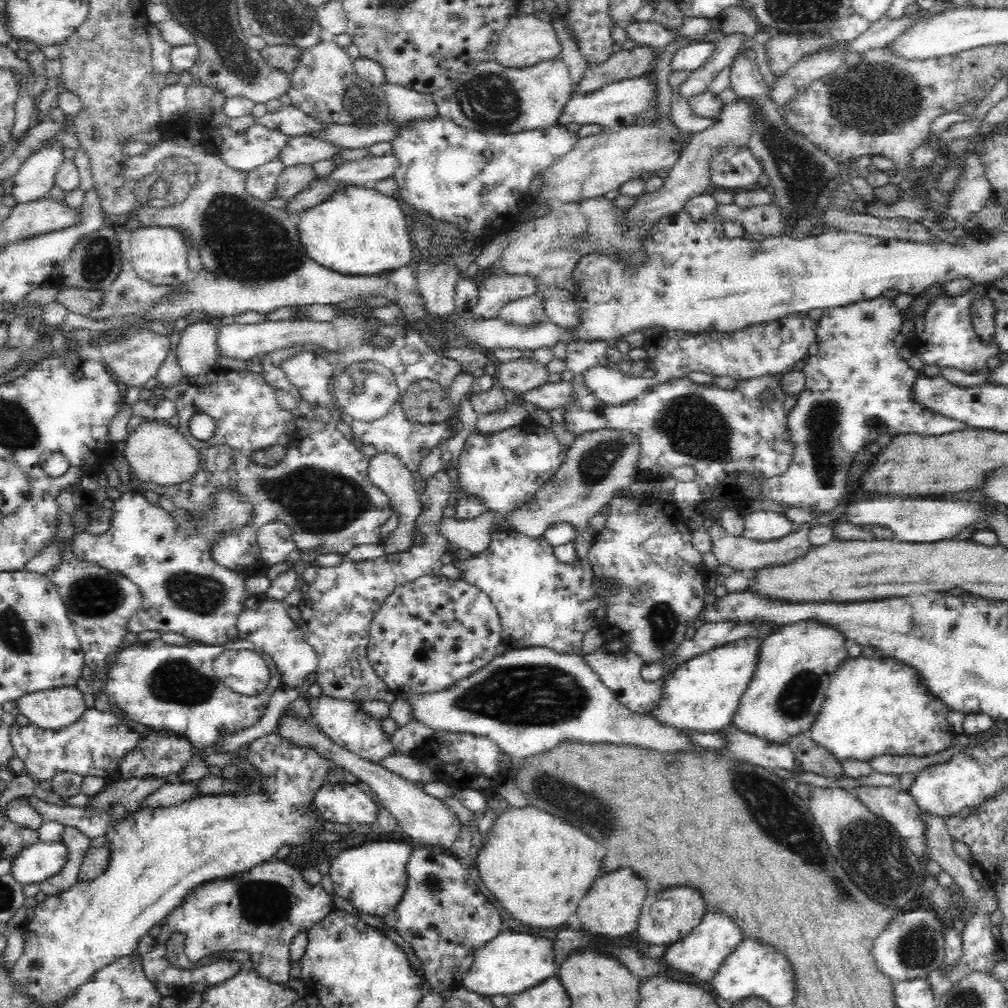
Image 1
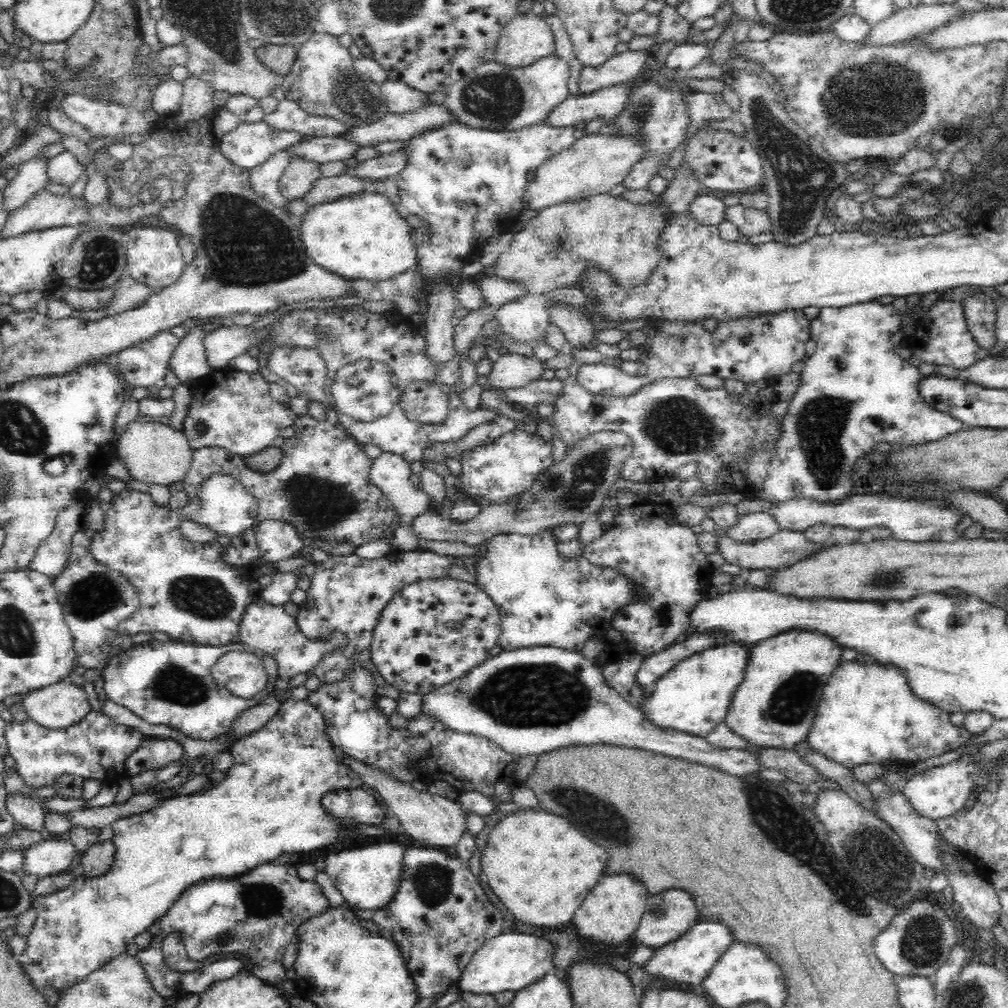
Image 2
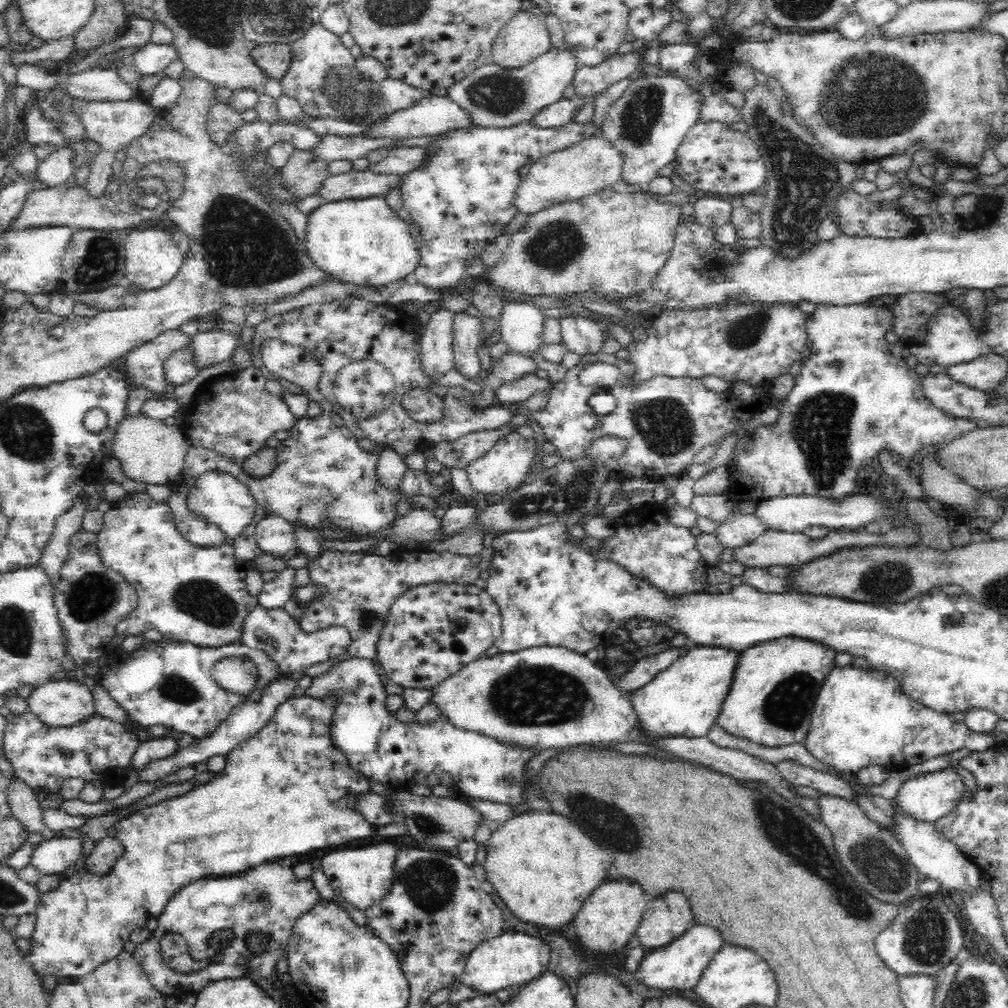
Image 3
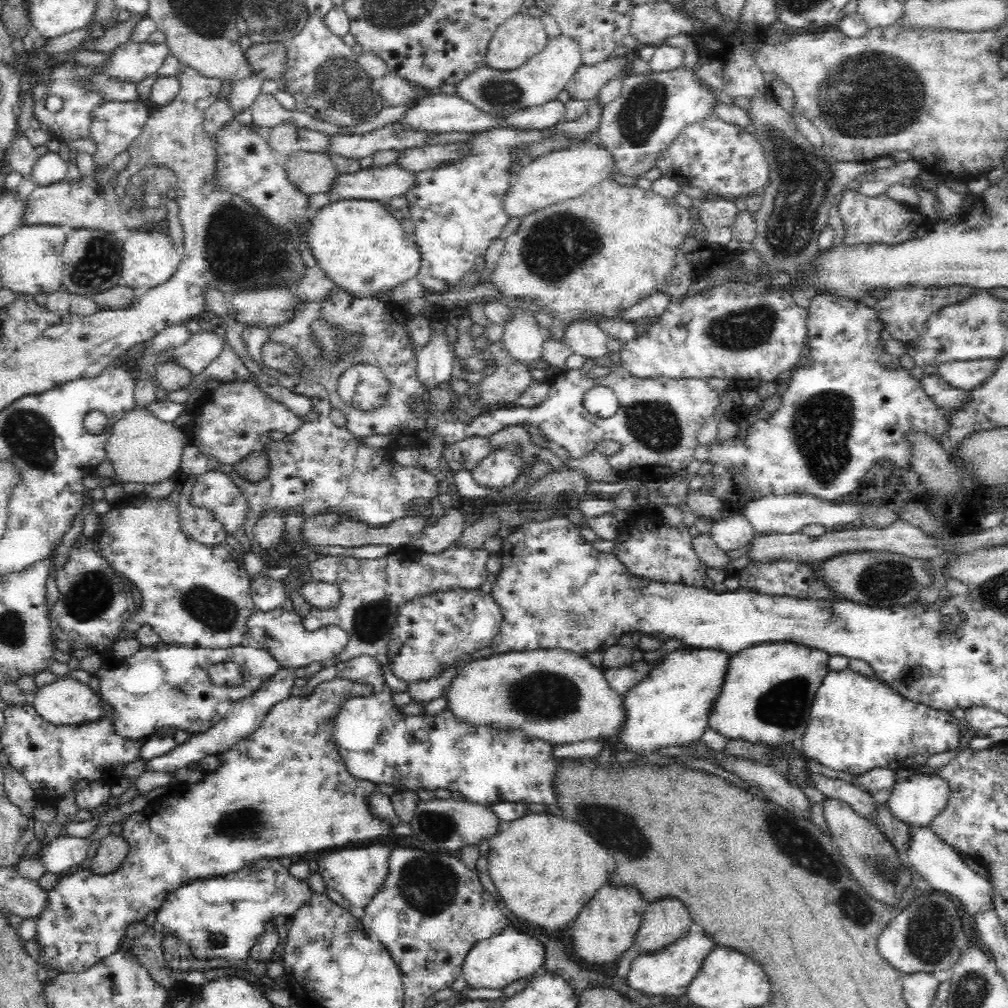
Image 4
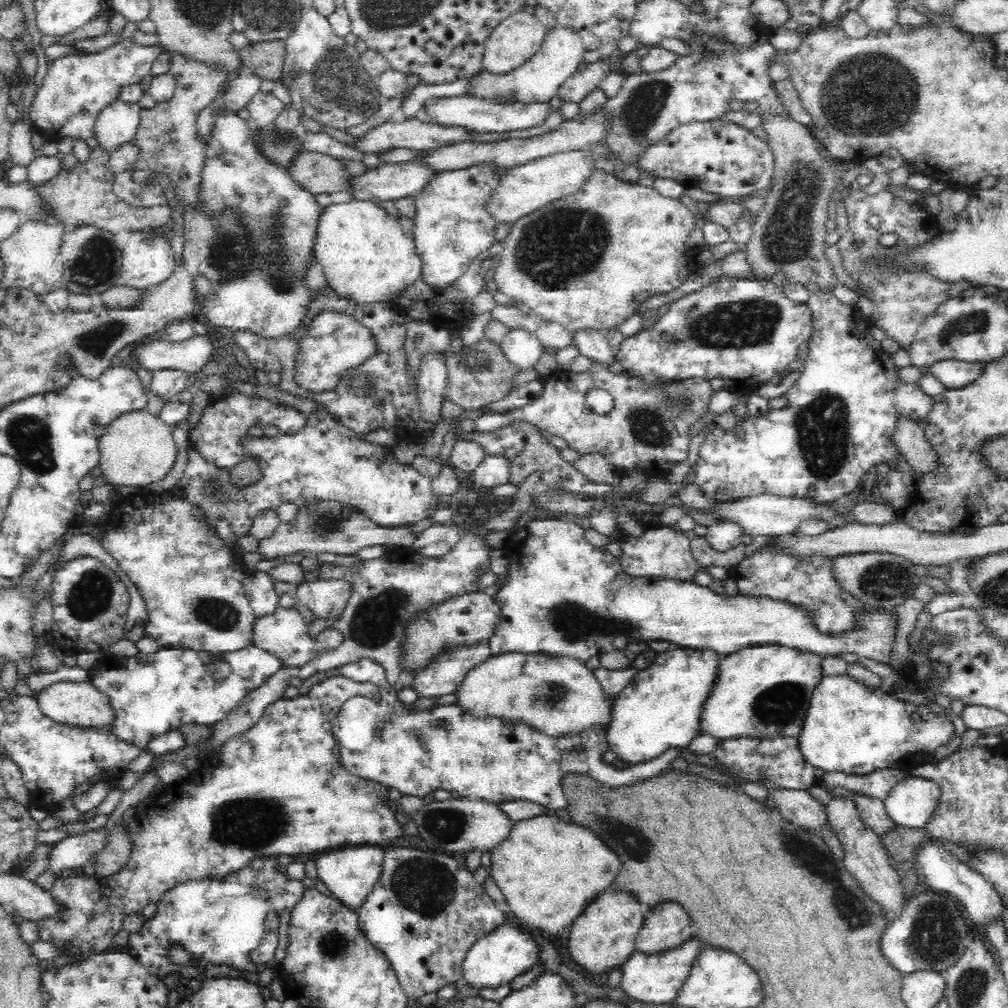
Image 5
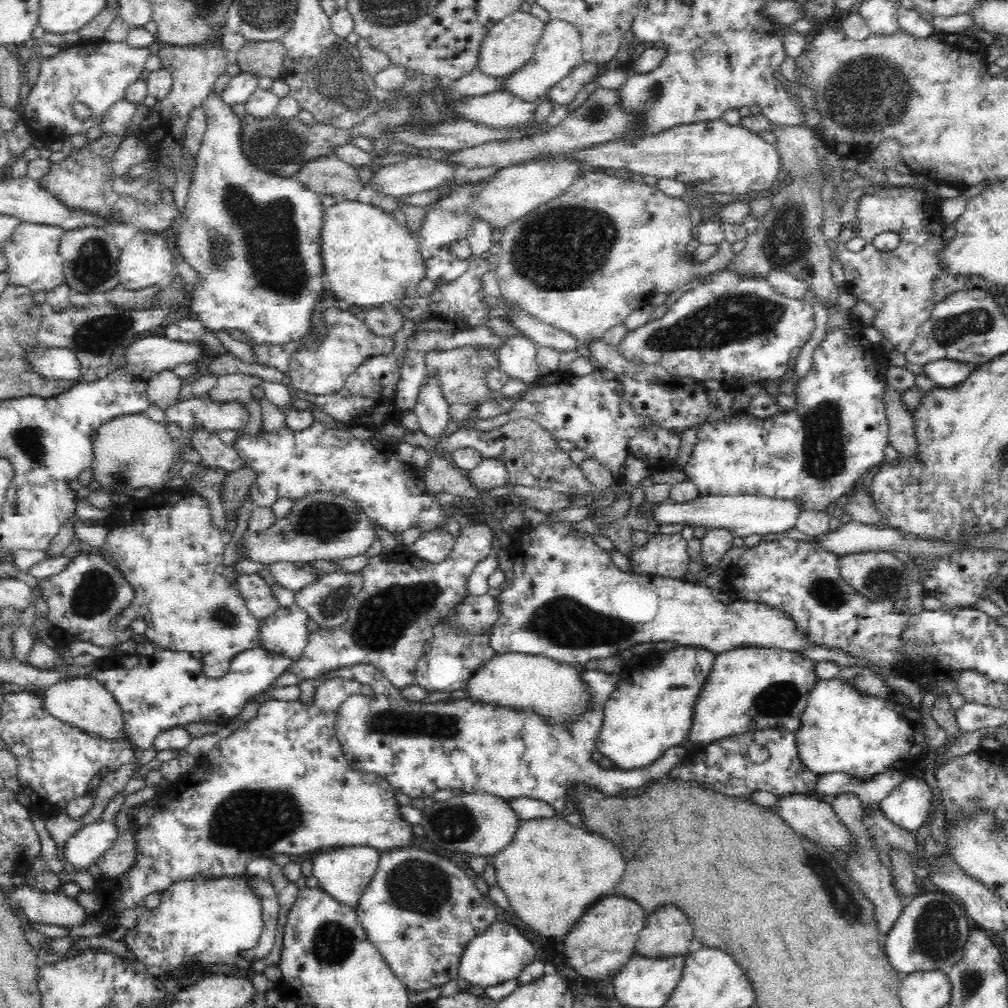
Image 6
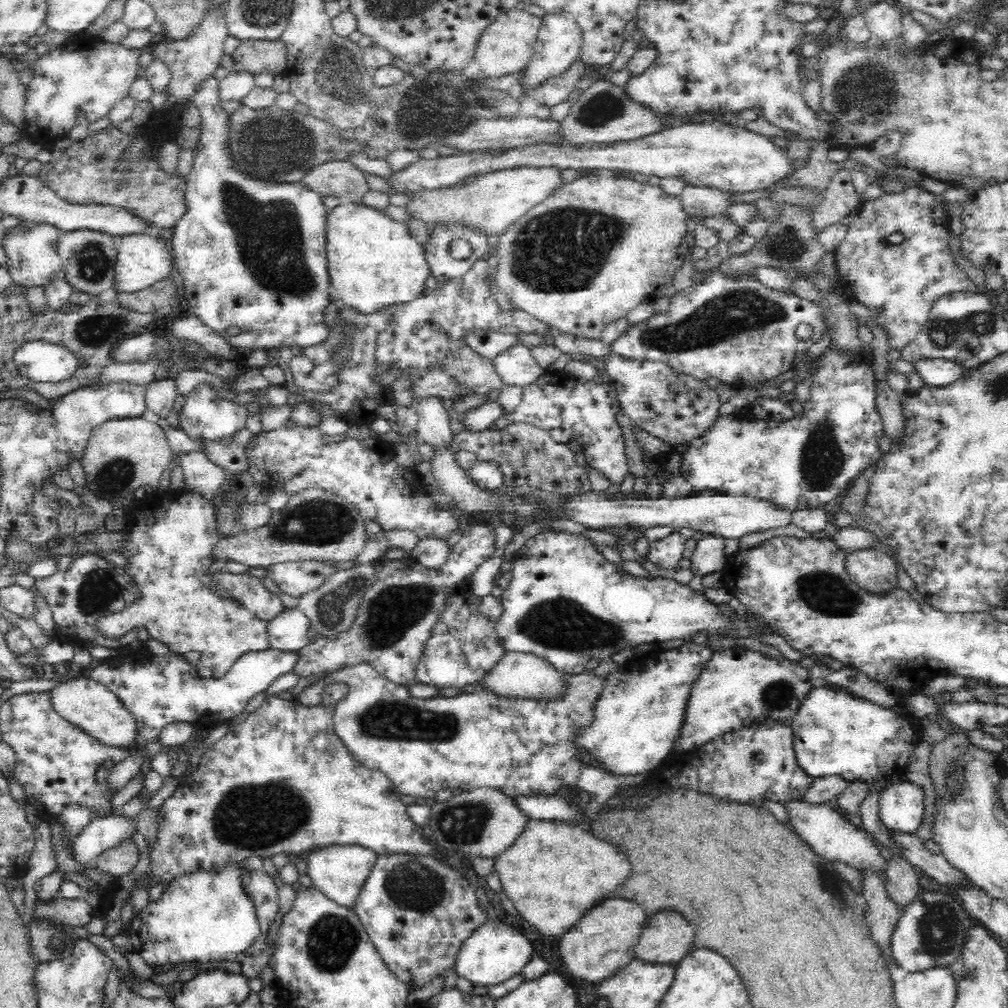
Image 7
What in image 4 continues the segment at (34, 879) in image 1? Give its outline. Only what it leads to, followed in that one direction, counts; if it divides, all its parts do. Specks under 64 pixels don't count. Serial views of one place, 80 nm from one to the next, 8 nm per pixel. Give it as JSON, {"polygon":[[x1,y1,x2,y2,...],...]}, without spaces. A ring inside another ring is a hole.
{"polygon":[[59,836,41,848,40,860,52,874,60,874,88,858,92,840,87,837]]}

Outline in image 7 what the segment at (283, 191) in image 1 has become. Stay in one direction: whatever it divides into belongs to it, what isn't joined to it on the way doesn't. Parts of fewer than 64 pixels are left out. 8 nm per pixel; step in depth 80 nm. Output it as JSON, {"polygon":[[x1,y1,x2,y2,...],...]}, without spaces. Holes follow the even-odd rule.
{"polygon":[[332,160,312,168,301,182,310,191,323,196,341,198,348,195,352,201,360,202,364,194,370,190,364,174,365,172,349,160]]}

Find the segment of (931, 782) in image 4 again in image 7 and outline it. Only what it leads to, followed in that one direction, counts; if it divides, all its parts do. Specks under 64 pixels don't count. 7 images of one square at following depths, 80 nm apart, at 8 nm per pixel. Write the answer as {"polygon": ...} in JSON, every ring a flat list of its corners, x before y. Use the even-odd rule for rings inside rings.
{"polygon":[[912,783,888,785,878,797,881,823,891,832,915,834,923,820,923,799,922,789]]}

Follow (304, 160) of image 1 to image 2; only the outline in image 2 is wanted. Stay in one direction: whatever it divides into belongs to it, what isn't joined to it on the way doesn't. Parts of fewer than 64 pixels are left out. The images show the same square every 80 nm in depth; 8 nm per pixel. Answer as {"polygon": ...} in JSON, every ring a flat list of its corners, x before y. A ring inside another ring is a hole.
{"polygon":[[310,136,310,140,300,142,296,146,290,146,292,156,300,155,308,160,324,164,324,162,336,162,354,158,356,152,364,148,358,141,352,141,348,137]]}

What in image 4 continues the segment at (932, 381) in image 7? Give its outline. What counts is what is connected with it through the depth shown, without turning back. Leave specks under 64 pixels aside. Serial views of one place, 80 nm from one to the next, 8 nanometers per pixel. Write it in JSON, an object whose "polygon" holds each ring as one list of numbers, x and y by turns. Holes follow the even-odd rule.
{"polygon":[[982,359,972,361,948,361,936,365,937,374,951,388,968,391,993,371,998,360]]}

